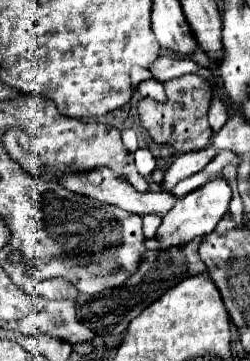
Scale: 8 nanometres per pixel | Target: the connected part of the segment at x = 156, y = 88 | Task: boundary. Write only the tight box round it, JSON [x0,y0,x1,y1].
[139,80,167,102]

